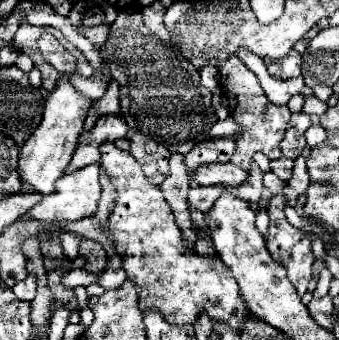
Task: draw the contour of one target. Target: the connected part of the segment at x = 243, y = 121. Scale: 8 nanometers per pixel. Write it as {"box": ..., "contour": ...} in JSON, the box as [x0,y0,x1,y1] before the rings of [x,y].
{"box":[219,56,291,170],"contour":[[[229,56],[227,62],[223,62],[219,66],[219,74],[221,74],[221,84],[223,84],[227,108],[229,108],[229,118],[241,128],[241,132],[233,134],[235,154],[231,156],[231,162],[243,170],[249,170],[251,158],[255,152],[263,152],[269,160],[281,158],[283,154],[281,154],[279,144],[283,140],[283,132],[285,132],[289,118],[291,118],[289,108],[271,104],[259,84],[257,76],[237,56]]]}

